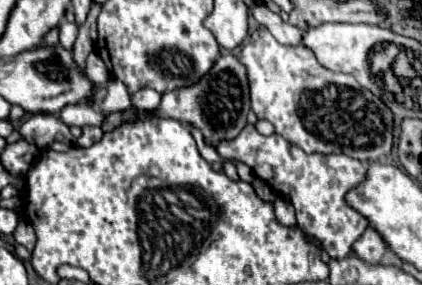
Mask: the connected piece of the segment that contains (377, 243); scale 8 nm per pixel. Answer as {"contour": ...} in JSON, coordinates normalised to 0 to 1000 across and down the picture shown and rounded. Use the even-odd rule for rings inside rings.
{"contour":[[[877,793],[834,863],[834,877],[844,884],[844,898],[853,898],[867,919],[896,926],[910,898],[910,884],[919,877],[919,856],[910,849],[910,835]]]}

